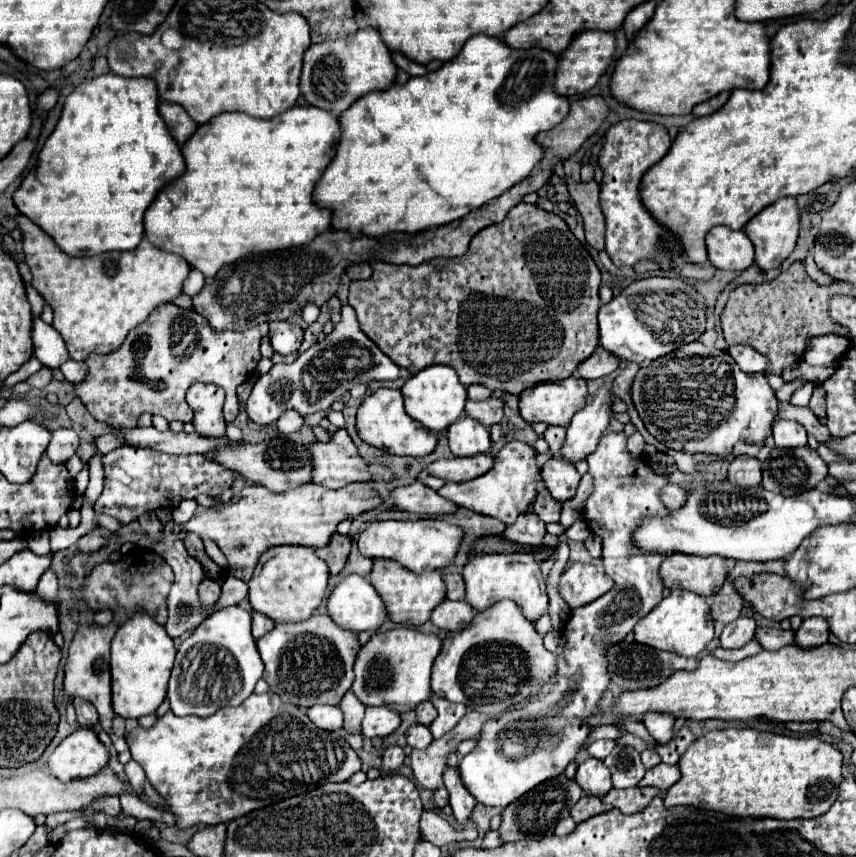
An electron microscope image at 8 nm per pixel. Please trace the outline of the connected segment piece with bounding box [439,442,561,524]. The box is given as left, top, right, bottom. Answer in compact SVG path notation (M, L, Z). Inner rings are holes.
M507 442L507 446L503 446L501 452L495 456L495 464L487 474L461 484L447 482L439 490L439 496L455 502L457 506L499 518L505 524L513 524L517 520L517 514L529 510L539 512L543 522L559 522L561 512L561 504L549 498L545 484L539 476L539 468L535 464L535 450L525 442Z

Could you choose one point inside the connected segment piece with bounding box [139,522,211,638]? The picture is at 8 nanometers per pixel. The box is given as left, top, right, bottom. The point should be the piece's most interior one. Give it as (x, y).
(185, 612)

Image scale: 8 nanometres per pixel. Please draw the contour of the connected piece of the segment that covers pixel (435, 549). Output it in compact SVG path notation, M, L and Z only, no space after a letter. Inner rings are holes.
M377 520L371 522L357 540L359 552L369 558L393 558L413 572L431 572L453 562L457 548L463 542L463 530L453 524L427 526L417 520Z

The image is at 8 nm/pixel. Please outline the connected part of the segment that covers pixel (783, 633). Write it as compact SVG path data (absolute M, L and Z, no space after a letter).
M777 626L757 628L755 638L759 640L759 644L765 650L779 650L783 646L795 644L795 632L793 630L783 630L783 628L777 628Z

